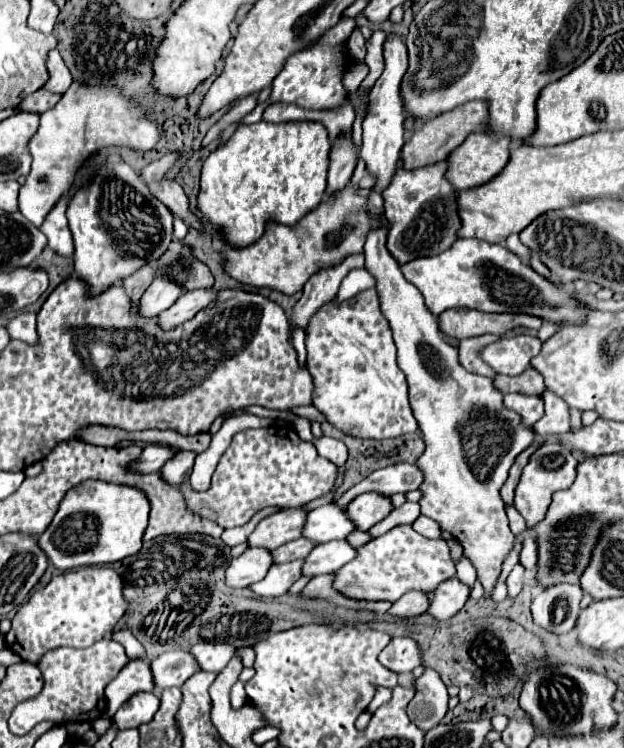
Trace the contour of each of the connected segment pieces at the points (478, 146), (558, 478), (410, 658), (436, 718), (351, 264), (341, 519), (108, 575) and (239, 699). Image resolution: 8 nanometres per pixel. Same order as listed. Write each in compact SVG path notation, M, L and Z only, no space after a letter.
M474 132L462 146L452 152L446 162L446 180L458 190L474 188L494 178L508 162L510 140L506 136L488 136Z
M546 442L534 452L534 456L530 456L530 462L522 470L522 478L516 488L516 498L514 498L514 506L526 518L528 528L532 528L536 522L544 518L550 506L550 498L556 490L572 486L576 478L576 464L578 460L572 456L572 450L558 442Z
M392 638L378 660L392 672L410 672L422 664L422 650L412 638Z
M434 668L416 678L416 696L408 704L408 718L424 732L440 724L448 710L448 692Z
M350 254L350 256L346 256L342 262L330 266L330 268L318 270L318 272L306 282L304 294L302 294L302 298L298 300L298 304L294 306L294 312L292 312L292 316L290 316L290 324L292 324L292 326L306 328L308 318L310 318L326 300L332 300L332 298L334 298L334 294L336 294L338 288L340 288L342 278L344 278L352 268L358 268L358 266L364 266L364 254Z
M328 504L308 512L302 536L314 540L314 544L326 544L330 540L344 540L352 530L354 524L348 520L344 508Z
M80 568L66 574L58 574L44 590L30 596L12 618L12 628L4 636L4 642L22 660L36 664L48 650L58 646L88 648L106 634L112 632L116 622L126 612L126 600L122 594L122 580L110 568Z
M236 682L234 688L232 688L232 692L230 692L232 708L238 710L238 708L244 704L244 698L246 698L246 694L244 694L244 682Z

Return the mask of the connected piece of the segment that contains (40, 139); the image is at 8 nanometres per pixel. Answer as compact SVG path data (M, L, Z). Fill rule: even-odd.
M74 82L52 110L40 114L40 128L30 140L30 154L34 158L32 170L24 186L20 188L20 214L28 218L34 226L42 226L46 214L70 188L76 170L86 156L102 146L130 146L134 150L146 152L156 146L158 138L160 132L156 124L144 116L142 108L124 98L118 88L80 86L78 82ZM58 132L60 136L56 136Z

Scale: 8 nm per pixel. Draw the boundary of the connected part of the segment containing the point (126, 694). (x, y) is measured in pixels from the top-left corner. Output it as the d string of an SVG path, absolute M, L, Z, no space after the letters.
M146 658L130 660L118 678L106 688L106 712L112 718L128 698L138 690L154 690L154 676L150 676L150 662Z

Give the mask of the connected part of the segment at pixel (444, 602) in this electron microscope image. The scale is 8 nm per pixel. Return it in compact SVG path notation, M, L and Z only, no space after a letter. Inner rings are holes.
M450 578L434 590L428 614L436 620L450 620L466 604L468 594L470 594L468 586L464 586L458 578Z

